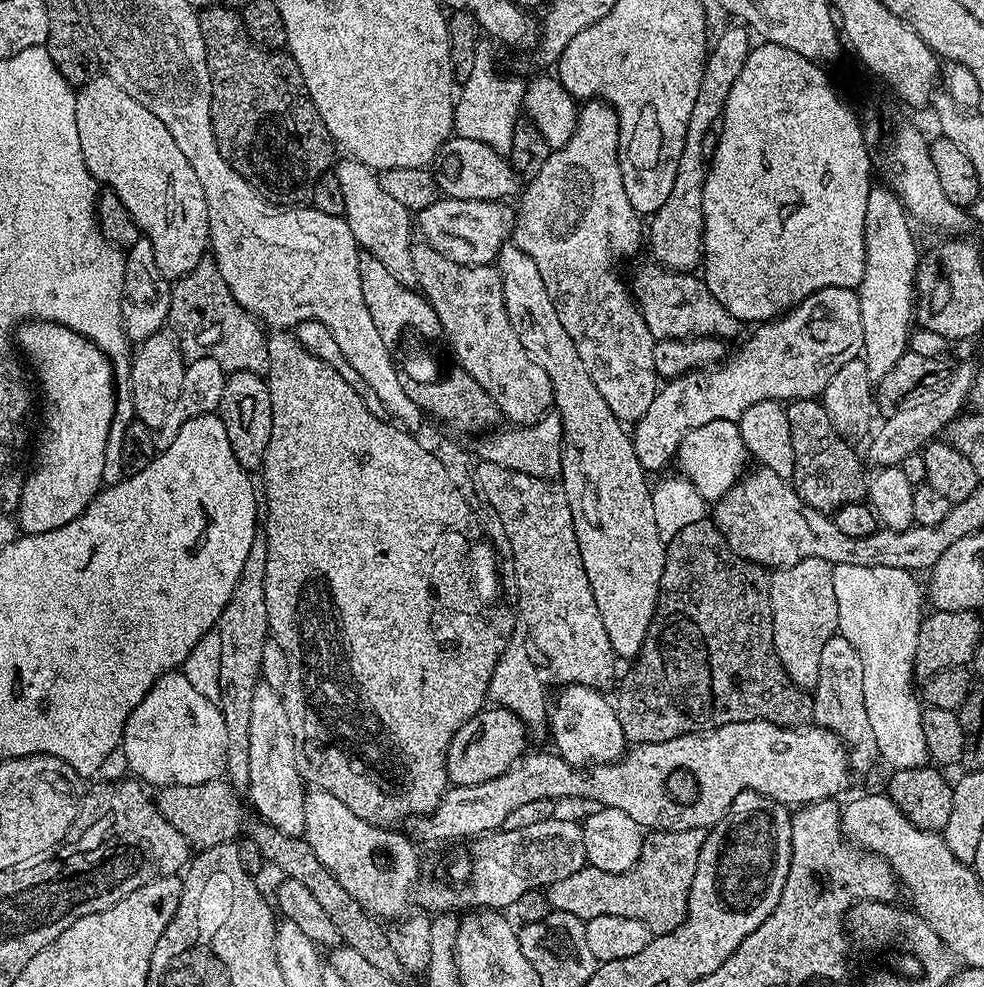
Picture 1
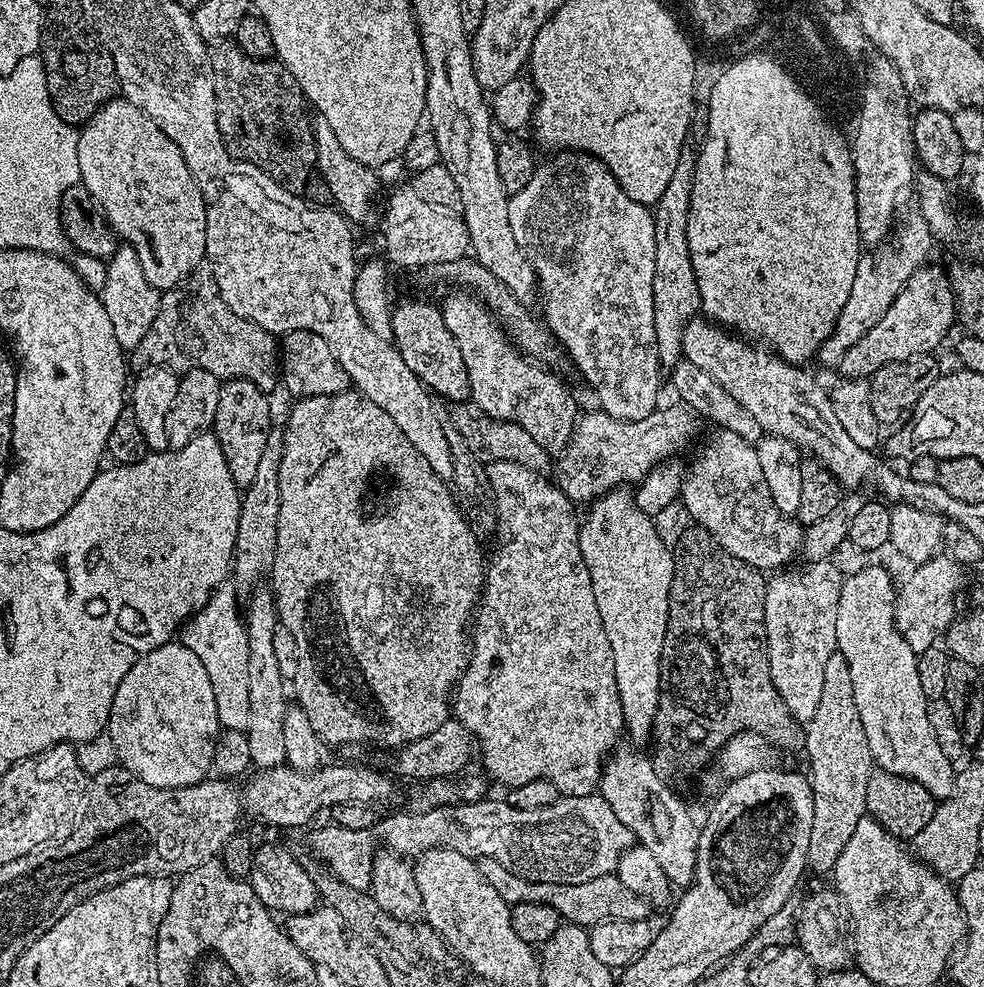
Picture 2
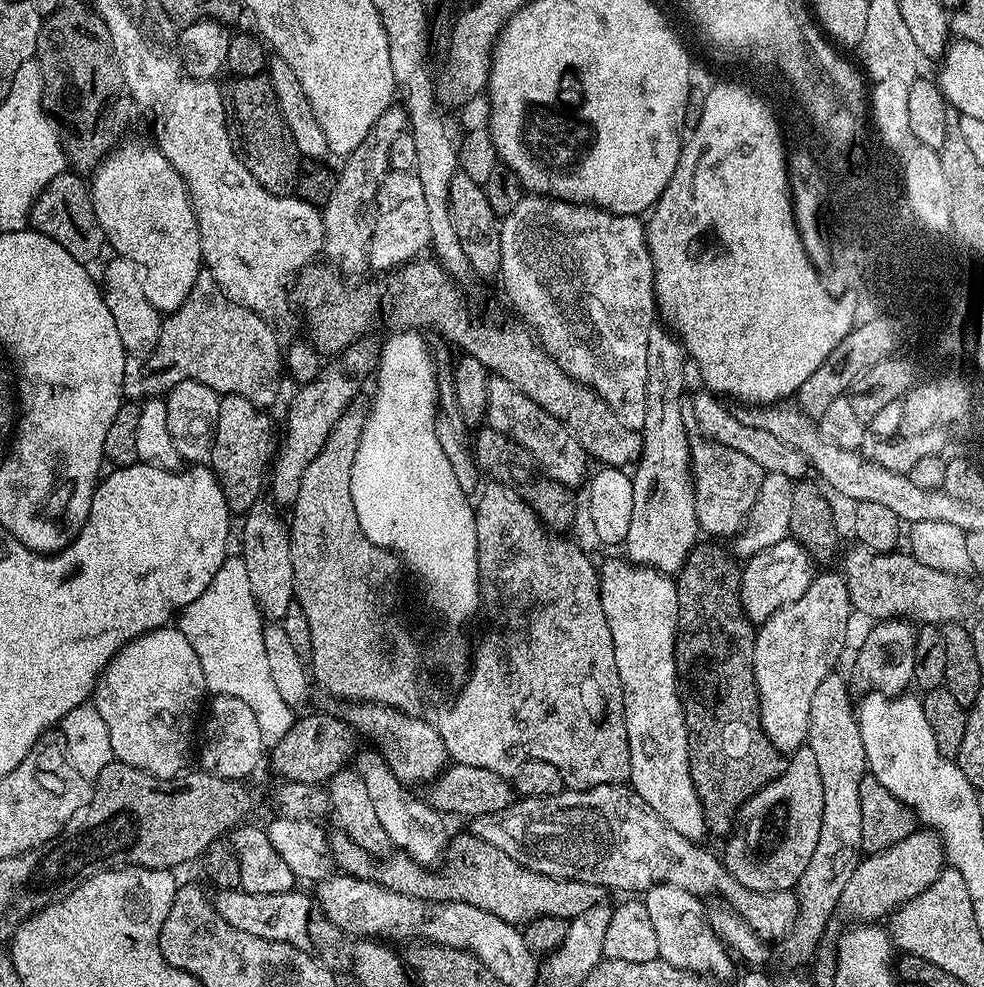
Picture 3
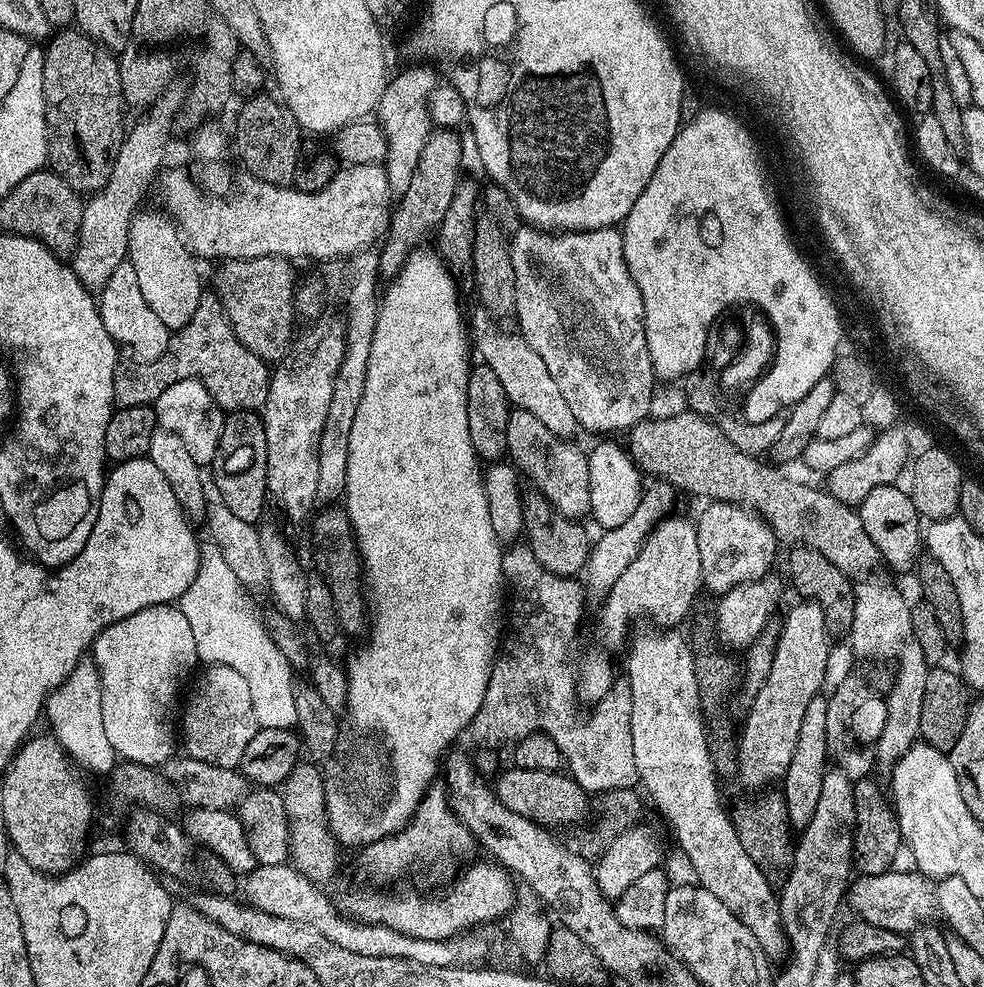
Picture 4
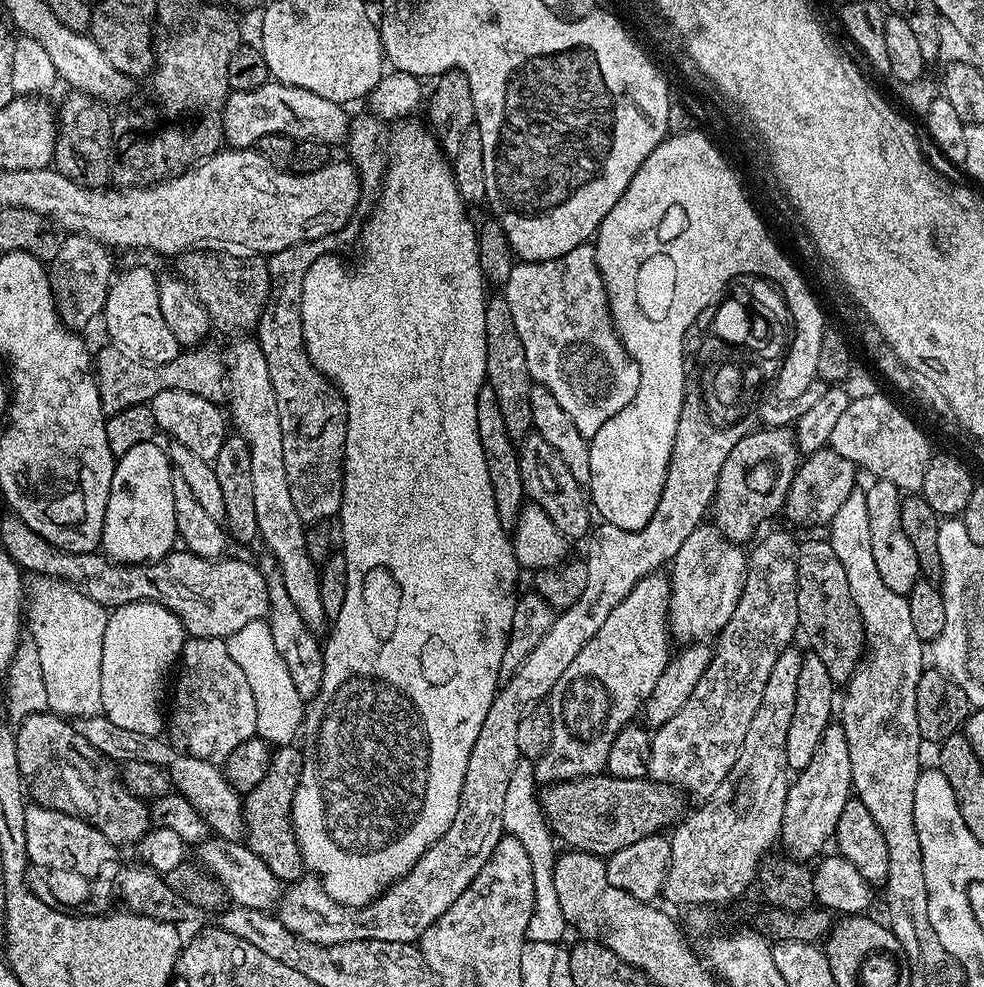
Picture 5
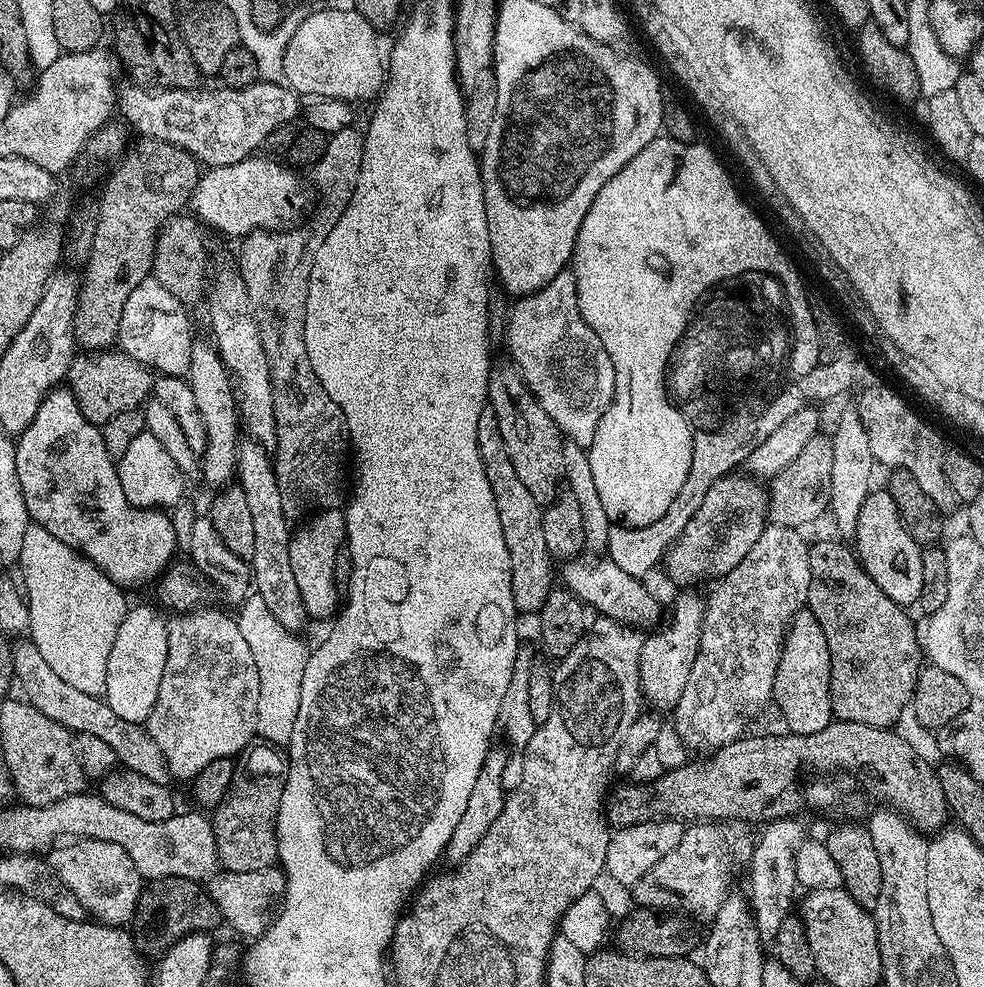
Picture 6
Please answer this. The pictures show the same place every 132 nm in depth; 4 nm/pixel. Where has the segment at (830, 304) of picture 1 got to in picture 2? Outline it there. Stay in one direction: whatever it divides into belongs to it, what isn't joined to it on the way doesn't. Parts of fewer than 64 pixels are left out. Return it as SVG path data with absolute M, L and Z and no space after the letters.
M919 214L913 215L912 224L901 230L900 237L893 242L892 248L893 252L888 252L885 256L861 255L850 298L846 298L846 306L842 306L832 333L820 347L818 360L822 363L839 365L846 350L850 350L850 346L854 346L858 338L865 336L870 328L880 321L890 302L894 302L894 298L904 288L904 283L929 259L928 251L934 248L934 239Z

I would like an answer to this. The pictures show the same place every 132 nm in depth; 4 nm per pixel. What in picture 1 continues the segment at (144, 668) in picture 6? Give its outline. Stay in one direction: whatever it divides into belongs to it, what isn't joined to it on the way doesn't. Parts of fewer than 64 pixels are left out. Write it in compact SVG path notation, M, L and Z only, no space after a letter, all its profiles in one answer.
M180 670L167 672L162 678L158 678L146 698L138 702L124 727L122 747L129 773L148 786L152 783L160 788L169 788L171 784L198 786L202 782L221 779L226 772L226 722L220 712L220 705L217 701L198 694L198 690L190 686Z

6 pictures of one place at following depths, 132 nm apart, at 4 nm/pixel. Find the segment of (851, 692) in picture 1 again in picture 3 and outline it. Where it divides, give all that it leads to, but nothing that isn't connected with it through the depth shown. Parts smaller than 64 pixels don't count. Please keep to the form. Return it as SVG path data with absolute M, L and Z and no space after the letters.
M833 670L826 678L822 678L822 683L814 689L814 698L810 702L810 722L808 723L806 746L810 750L814 750L814 758L818 758L818 774L822 774L822 834L818 834L818 846L814 846L810 866L806 866L802 878L794 889L796 901L800 907L796 912L796 921L779 945L780 952L788 964L806 963L805 965L807 965L817 955L817 953L815 954L816 943L823 938L824 927L827 926L832 912L834 916L837 911L842 890L846 886L846 882L850 882L850 874L854 874L856 865L862 859L860 846L862 801L858 799L858 785L862 783L862 778L866 775L866 750L862 746L860 721L854 709L854 700L852 704L852 698L848 694L848 684L838 673L839 671Z

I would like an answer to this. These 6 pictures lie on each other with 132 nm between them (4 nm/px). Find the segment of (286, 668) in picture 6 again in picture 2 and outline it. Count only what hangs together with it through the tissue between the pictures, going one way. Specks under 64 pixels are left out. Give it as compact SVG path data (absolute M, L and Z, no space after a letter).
M225 582L212 593L212 597L186 621L179 633L179 643L194 650L198 662L206 670L210 678L210 686L214 686L214 702L218 706L220 727L224 730L244 730L248 727L250 714L250 670L248 669L248 630L245 617L242 615L242 604L238 601L238 593L231 583Z

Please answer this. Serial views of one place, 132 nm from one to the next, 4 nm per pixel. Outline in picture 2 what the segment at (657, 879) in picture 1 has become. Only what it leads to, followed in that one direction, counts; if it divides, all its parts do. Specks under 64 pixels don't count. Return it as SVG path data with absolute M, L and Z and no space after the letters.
M496 860L479 861L479 869L486 882L502 896L509 905L522 902L542 902L542 906L554 906L558 910L561 921L579 924L582 928L591 929L594 924L607 920L625 920L638 922L648 920L650 905L641 896L634 895L620 879L613 875L590 878L590 882L577 884L555 884L554 882L529 882L521 876L516 876L511 870L502 866Z

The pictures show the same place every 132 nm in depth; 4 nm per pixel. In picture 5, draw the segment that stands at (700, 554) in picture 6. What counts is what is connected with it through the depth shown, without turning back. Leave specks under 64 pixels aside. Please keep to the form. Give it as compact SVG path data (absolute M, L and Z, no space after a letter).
M760 426L743 436L738 446L730 450L730 458L722 462L722 470L718 474L710 516L720 533L727 540L743 545L744 540L750 539L759 530L763 520L776 515L779 517L801 459L796 433L791 427Z

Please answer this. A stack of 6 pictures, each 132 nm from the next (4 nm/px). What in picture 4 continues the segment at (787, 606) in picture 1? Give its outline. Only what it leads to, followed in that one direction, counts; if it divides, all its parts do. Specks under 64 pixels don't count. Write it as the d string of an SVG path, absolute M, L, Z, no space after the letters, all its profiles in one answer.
M796 602L792 609L788 612L788 617L784 620L784 625L781 626L780 632L775 637L776 649L773 651L773 661L770 665L770 672L766 675L766 680L759 690L757 690L755 696L751 697L750 705L748 708L748 717L744 720L744 729L739 729L738 740L740 736L740 780L748 788L760 788L756 790L764 790L775 782L783 781L786 770L790 766L790 758L794 758L794 746L798 746L798 730L802 730L802 718L806 715L806 706L810 706L812 699L818 695L821 691L820 687L824 684L824 675L828 672L828 639L830 639L830 633L826 622L824 621L824 615L818 605L811 602Z

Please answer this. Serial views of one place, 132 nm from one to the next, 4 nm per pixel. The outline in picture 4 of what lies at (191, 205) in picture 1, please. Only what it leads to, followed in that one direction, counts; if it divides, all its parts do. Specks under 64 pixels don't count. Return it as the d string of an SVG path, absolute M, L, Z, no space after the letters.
M140 210L128 221L128 260L138 274L138 287L150 310L166 322L169 330L175 330L186 327L190 318L194 318L194 310L198 310L202 295L200 272L175 220L167 211L159 211Z

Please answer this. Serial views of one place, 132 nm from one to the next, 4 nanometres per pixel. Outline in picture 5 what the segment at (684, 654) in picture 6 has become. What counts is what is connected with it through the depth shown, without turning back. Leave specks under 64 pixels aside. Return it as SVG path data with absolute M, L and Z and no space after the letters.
M712 522L700 523L694 534L682 542L678 554L670 561L672 597L668 627L673 641L681 640L679 643L687 646L711 641L720 635L743 592L748 559L745 549L733 540L727 540Z

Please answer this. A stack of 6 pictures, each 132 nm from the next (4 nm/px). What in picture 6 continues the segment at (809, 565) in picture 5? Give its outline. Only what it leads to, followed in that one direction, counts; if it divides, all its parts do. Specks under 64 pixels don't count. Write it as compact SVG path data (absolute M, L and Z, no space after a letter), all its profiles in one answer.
M839 539L836 540L820 540L817 544L813 543L809 550L810 560L810 584L808 599L806 603L807 611L814 614L814 618L818 618L818 626L822 626L822 634L826 634L826 646L830 650L830 698L832 699L832 714L836 720L845 720L846 722L862 722L866 726L874 726L875 728L891 729L892 724L899 718L903 712L912 703L912 695L916 689L916 683L920 677L922 667L922 640L916 637L916 628L912 625L912 620L907 616L905 609L901 605L895 604L890 598L886 598L886 594L882 594L882 590L878 590L878 586L864 572L864 567L860 565L860 561L853 549L848 548Z

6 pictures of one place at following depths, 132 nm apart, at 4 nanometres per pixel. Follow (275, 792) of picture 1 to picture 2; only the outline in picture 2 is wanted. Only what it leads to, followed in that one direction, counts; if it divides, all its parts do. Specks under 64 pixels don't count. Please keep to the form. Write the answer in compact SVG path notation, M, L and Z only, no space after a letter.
M260 586L247 597L246 627L248 630L248 669L250 670L250 714L246 735L250 758L257 769L278 768L285 763L286 741L282 738L282 722L290 706L290 696L284 693L286 676L278 670L274 655L274 630L278 623L276 599L267 587Z

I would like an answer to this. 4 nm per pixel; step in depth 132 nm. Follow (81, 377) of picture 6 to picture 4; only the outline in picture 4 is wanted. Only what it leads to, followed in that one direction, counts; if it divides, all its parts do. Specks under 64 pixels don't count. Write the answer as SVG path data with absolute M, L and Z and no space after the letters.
M212 294L201 295L194 318L190 318L186 327L177 328L171 333L168 350L162 358L149 364L132 362L129 365L127 368L124 362L117 363L114 378L114 401L122 408L155 405L162 390L183 380L201 380L214 402L225 413L260 410L266 402L269 365L258 358L258 354L250 354L250 350L238 342L224 309Z

